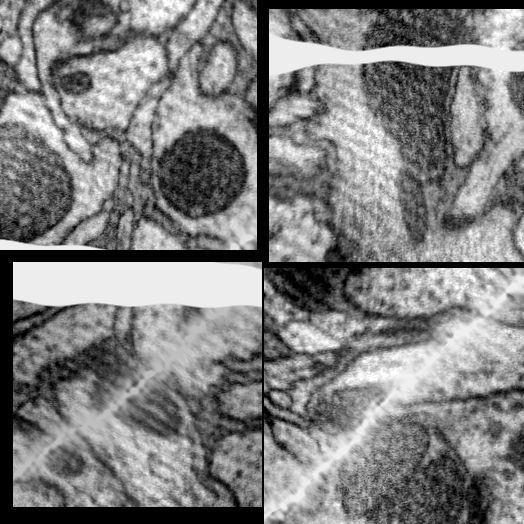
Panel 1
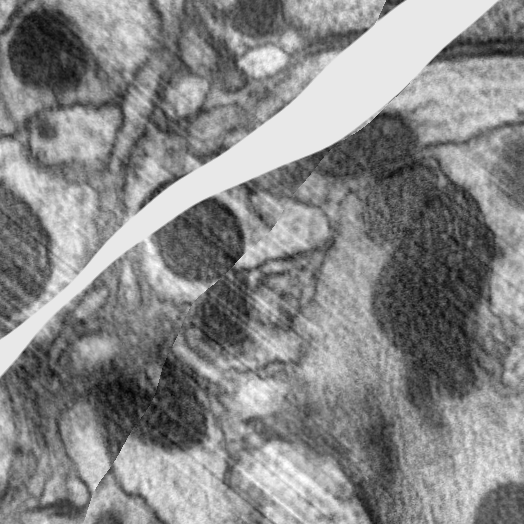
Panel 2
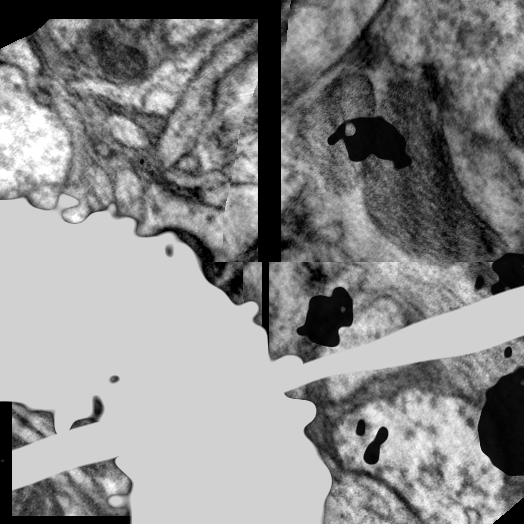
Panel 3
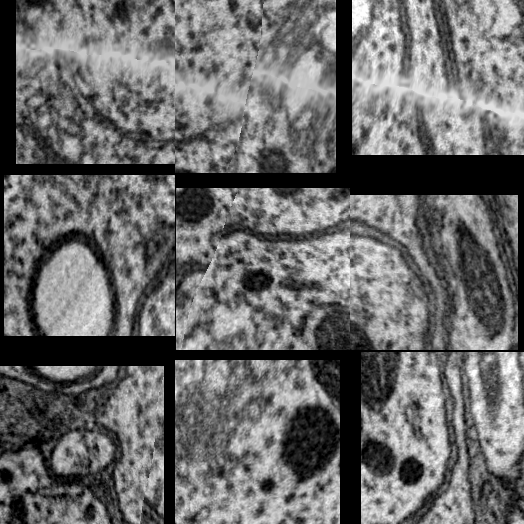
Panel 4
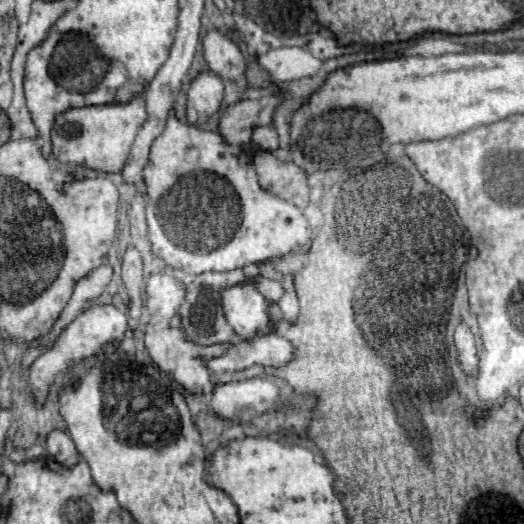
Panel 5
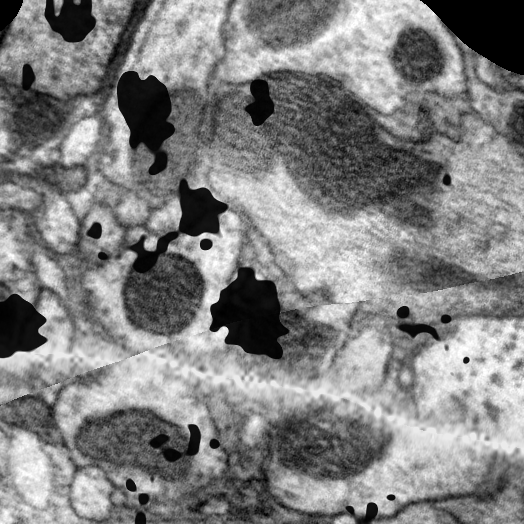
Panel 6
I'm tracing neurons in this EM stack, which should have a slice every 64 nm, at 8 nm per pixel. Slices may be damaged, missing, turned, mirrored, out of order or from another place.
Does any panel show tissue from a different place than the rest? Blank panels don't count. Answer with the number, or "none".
4

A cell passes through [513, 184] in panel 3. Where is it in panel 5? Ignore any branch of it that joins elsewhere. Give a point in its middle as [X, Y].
[464, 339]

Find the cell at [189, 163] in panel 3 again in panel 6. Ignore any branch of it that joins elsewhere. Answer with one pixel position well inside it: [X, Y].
[135, 210]

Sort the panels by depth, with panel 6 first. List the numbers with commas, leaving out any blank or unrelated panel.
6, 2, 5, 1, 3

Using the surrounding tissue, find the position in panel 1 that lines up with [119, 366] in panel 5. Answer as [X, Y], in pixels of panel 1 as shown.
[106, 356]

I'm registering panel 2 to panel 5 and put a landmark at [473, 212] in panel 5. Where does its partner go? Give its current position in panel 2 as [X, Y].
[496, 211]

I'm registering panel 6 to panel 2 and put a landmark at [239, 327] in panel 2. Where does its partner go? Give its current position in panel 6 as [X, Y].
[302, 329]

